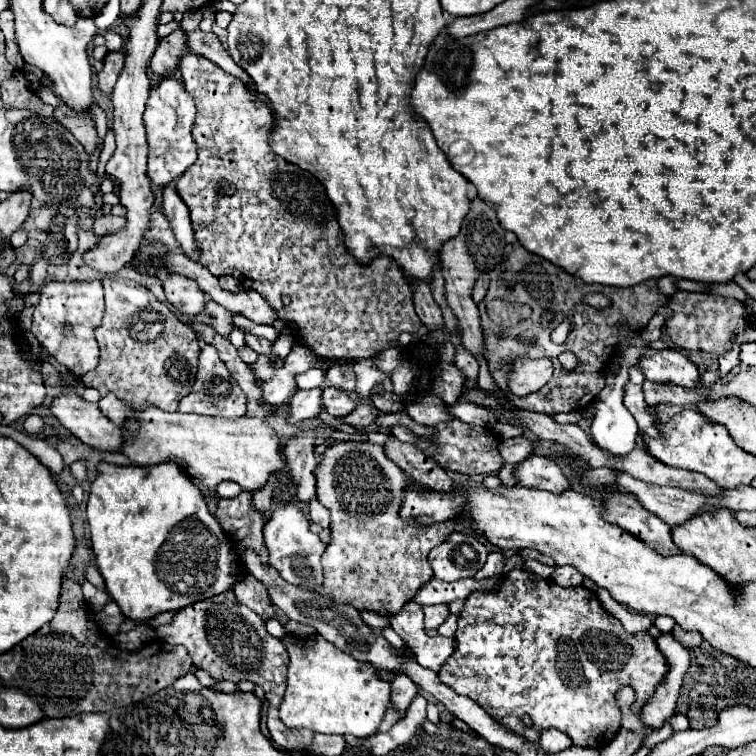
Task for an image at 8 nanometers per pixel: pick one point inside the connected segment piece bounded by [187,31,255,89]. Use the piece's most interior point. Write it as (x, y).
(206, 44)

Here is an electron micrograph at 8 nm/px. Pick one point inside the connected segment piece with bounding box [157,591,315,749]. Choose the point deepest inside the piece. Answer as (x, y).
(228, 640)

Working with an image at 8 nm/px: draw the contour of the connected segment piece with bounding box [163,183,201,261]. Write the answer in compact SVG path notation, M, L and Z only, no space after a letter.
M173 183L167 185L167 189L163 191L163 215L167 217L183 253L189 259L197 261L199 255L201 255L201 247L197 245L195 235L193 235L193 223L191 223L191 217L189 217L189 209L183 203L183 199L177 195Z

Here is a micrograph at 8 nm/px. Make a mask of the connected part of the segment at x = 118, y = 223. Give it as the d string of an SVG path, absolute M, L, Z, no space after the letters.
M101 215L93 223L93 231L99 237L115 233L115 231L121 231L123 227L125 227L125 217L115 217L115 215Z

